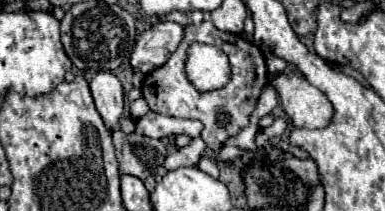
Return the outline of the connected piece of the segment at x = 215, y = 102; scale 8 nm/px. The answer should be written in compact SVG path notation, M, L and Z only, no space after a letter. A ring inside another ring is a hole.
M205 17L201 25L193 25L193 23L185 25L185 35L183 35L183 41L179 43L177 51L167 59L165 65L161 65L161 67L153 69L149 75L145 75L141 93L143 93L143 99L147 101L149 109L155 113L169 115L169 117L181 117L181 119L199 119L203 123L201 139L205 141L207 149L219 151L229 137L235 137L239 131L243 131L249 125L249 115L255 111L255 105L257 105L263 89L267 87L267 83L269 83L269 71L267 71L267 63L265 63L261 49L257 45L245 41L239 35L223 33L223 31L215 29L211 19ZM191 41L217 45L225 51L225 55L229 57L229 63L231 63L231 81L227 83L227 87L221 87L221 89L209 91L209 93L199 93L187 81L183 63L185 63L185 51ZM219 111L229 113L231 121L227 127L219 127L215 123L215 115Z

